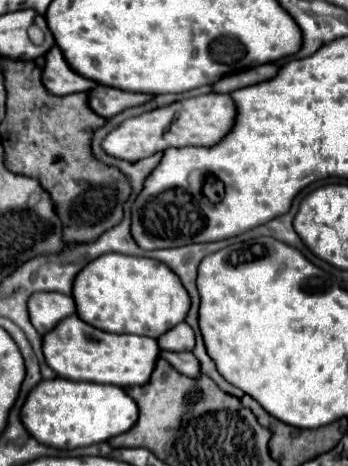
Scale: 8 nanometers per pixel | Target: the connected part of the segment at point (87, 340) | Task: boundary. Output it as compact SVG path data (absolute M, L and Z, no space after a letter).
M72 315L72 319L64 319L54 327L54 331L46 333L42 337L42 349L46 363L58 373L58 377L66 377L70 381L110 383L120 387L146 385L160 357L160 345L156 339L106 333L84 323L76 315Z

